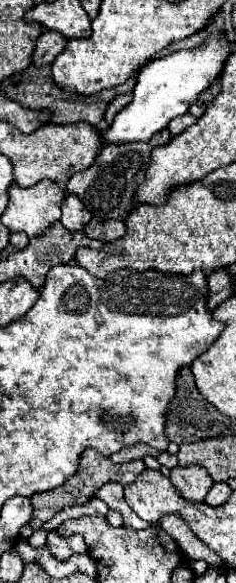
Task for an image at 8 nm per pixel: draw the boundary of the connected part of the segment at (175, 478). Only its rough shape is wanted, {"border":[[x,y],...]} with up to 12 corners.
{"border":[[199,467],[171,469],[171,483],[185,501],[203,503],[213,479]]}

